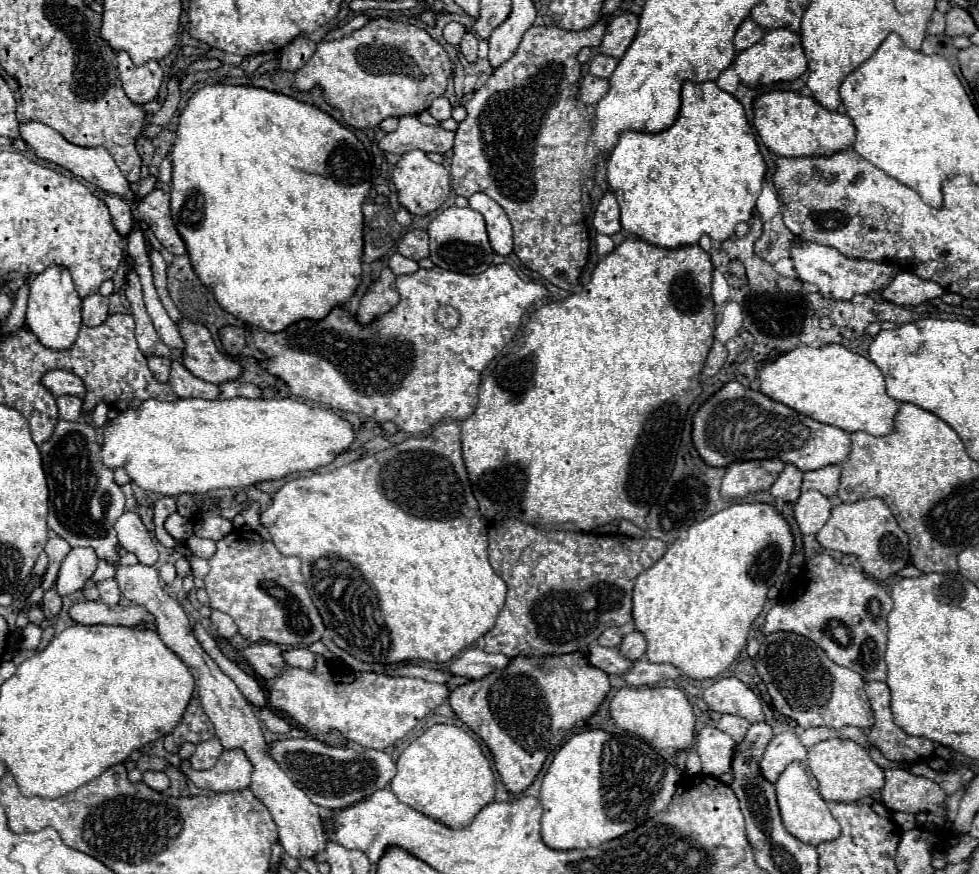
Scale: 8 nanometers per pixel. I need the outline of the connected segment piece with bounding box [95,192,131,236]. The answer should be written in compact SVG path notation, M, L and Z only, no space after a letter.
M95 192L95 196L103 198L103 200L107 202L117 232L119 232L121 236L129 234L129 230L131 230L131 210L129 210L129 204L127 204L123 198L117 198L117 196L103 196L103 194L99 194L99 192Z

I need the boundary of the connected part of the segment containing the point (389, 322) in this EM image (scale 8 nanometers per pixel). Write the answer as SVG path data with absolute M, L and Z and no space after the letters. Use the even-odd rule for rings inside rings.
M509 264L489 266L475 276L443 270L439 266L429 270L419 268L415 274L397 276L397 290L401 300L395 310L379 316L365 328L361 328L345 310L333 308L323 320L301 320L277 334L227 326L221 330L221 342L231 356L255 356L267 372L285 380L295 396L325 404L333 410L375 418L379 424L395 422L401 432L419 434L431 430L441 420L465 420L475 412L481 372L517 334L525 310L533 302L549 296L549 290L543 284L523 282ZM441 306L453 306L459 312L459 324L453 330L447 330L437 322L435 312Z

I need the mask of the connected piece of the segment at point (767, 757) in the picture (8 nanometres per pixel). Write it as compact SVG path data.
M783 732L779 736L773 736L773 740L767 744L763 758L759 762L761 774L767 782L775 784L779 774L791 764L791 762L805 762L807 760L807 748L799 742L797 734Z

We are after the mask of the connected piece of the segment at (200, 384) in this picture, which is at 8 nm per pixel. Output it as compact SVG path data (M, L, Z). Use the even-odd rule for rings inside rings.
M181 362L171 364L171 376L169 386L179 398L205 398L215 400L219 396L219 386L205 382L197 376L193 376Z

